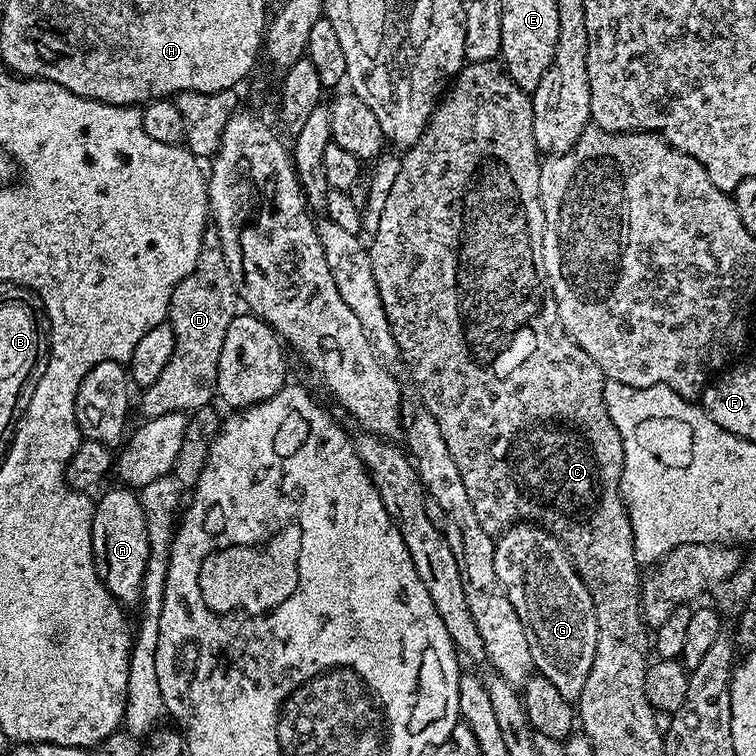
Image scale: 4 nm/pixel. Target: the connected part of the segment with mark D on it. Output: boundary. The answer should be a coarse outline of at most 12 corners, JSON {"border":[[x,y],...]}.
{"border":[[205,227],[166,322],[174,352],[139,393],[141,417],[213,403],[237,315],[220,236]]}

